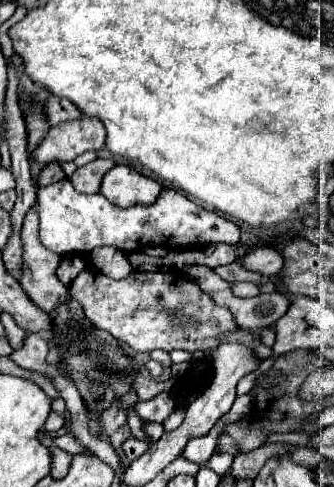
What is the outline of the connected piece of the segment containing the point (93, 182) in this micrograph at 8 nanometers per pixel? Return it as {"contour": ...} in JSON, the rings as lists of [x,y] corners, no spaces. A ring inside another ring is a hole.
{"contour":[[[97,158],[81,168],[75,170],[75,174],[69,178],[71,184],[75,186],[75,190],[83,192],[83,194],[97,194],[99,186],[101,186],[101,178],[105,176],[105,172],[109,172],[115,166],[113,160],[105,160],[105,158]]]}

